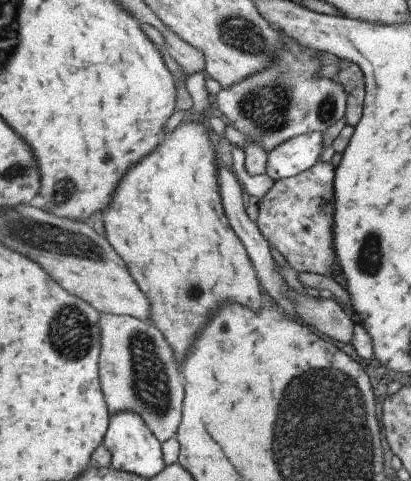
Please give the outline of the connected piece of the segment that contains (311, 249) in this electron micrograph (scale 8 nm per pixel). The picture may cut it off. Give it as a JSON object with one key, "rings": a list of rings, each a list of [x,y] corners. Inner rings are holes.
{"rings":[[[318,160],[295,176],[274,181],[273,186],[258,200],[258,231],[297,272],[330,276],[329,269],[332,266],[338,270],[331,242],[333,177],[331,163]]]}

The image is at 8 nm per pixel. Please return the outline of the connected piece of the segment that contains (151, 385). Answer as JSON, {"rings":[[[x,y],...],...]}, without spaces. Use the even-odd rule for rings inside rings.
{"rings":[[[98,313],[98,324],[99,329],[99,354],[98,354],[98,381],[100,384],[100,389],[106,402],[106,409],[108,410],[108,416],[110,414],[119,412],[119,411],[131,411],[136,415],[139,415],[142,422],[145,423],[145,426],[153,433],[155,439],[160,443],[165,442],[168,438],[171,438],[176,433],[179,421],[180,421],[180,408],[182,405],[183,398],[183,386],[181,386],[181,380],[179,380],[179,370],[175,370],[175,362],[169,346],[165,344],[162,334],[147,320],[136,319],[135,317],[129,315],[112,315],[109,313]]]}

